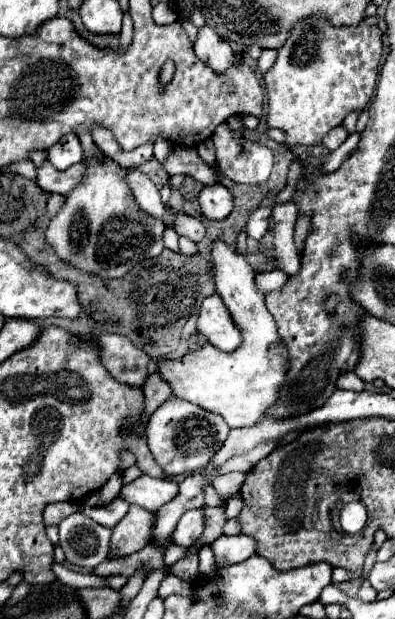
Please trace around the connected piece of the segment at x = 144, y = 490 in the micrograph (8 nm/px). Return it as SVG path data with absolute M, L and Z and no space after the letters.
M148 475L138 477L136 481L122 487L120 497L130 505L138 505L146 511L158 511L164 503L172 501L178 495L178 483L166 479L152 479Z

